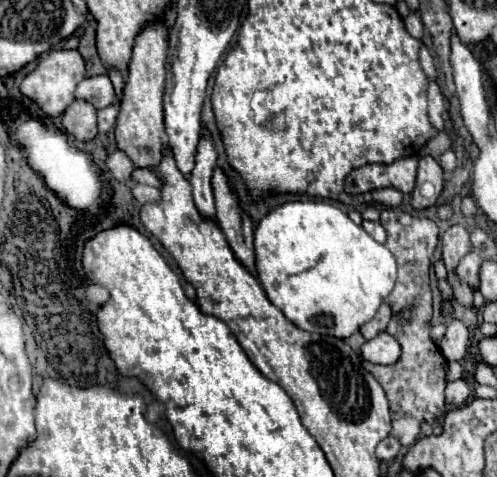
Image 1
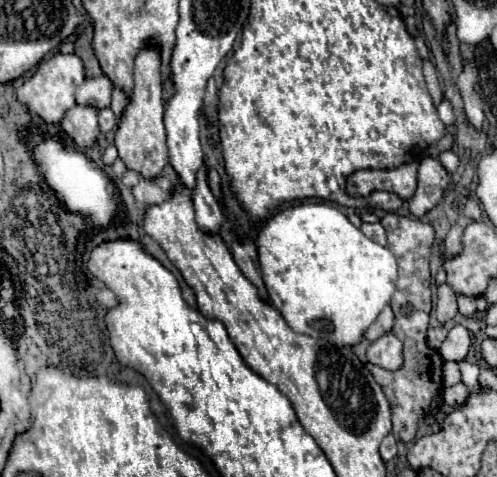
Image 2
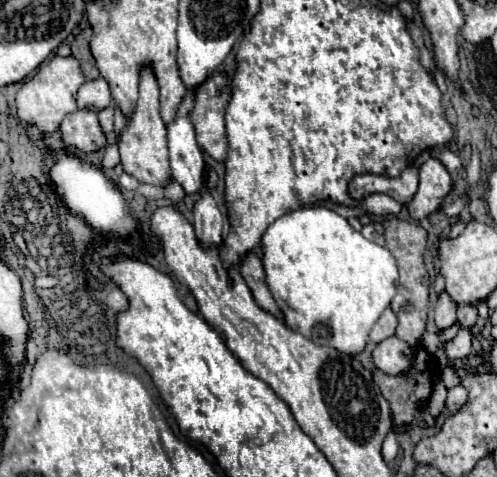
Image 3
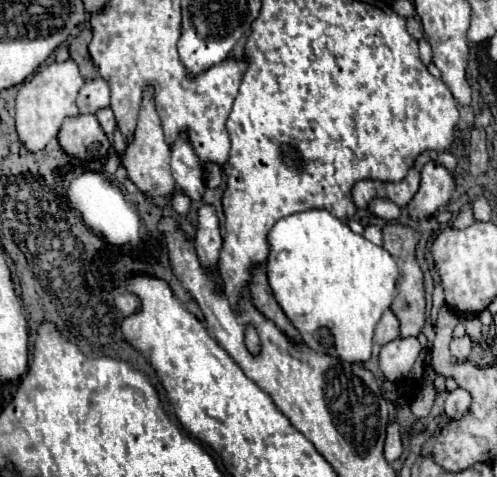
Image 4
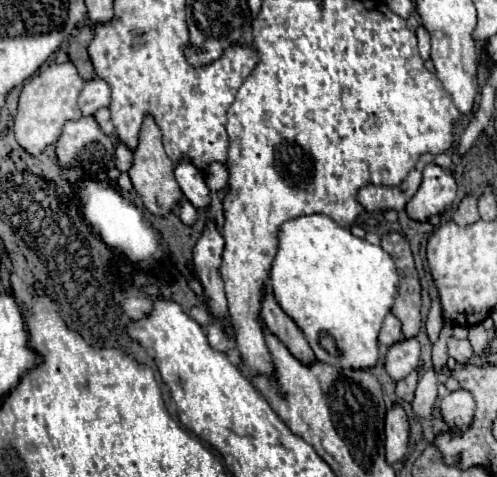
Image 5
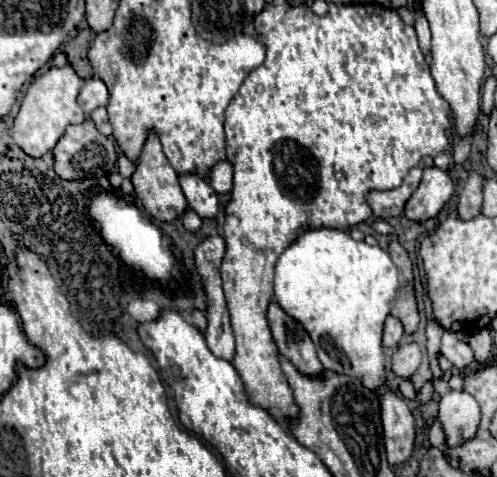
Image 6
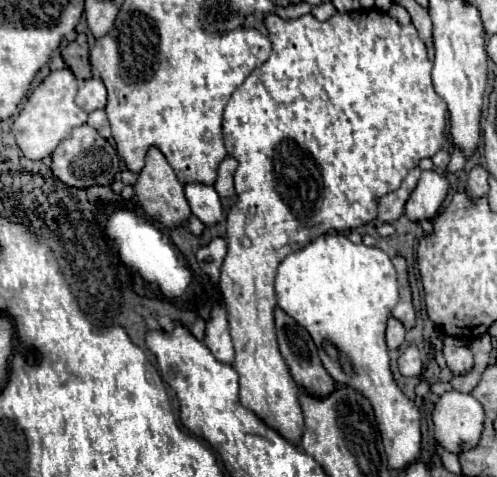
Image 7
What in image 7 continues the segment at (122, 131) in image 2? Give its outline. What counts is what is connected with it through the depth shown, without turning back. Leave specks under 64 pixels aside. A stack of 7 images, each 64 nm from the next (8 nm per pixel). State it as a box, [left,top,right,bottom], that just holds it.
[136,146,192,228]

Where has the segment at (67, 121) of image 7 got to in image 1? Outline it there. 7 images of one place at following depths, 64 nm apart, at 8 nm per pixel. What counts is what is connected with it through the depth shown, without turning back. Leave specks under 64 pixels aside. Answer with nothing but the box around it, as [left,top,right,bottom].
[20,50,86,118]

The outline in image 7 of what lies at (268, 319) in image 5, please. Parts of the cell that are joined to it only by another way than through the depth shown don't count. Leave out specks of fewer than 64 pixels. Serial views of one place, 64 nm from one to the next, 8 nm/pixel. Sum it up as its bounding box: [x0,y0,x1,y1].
[274,308,334,396]

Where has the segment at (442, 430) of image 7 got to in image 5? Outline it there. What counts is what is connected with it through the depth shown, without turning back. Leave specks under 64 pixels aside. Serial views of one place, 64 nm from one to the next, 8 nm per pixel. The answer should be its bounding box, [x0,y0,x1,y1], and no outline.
[440,388,476,430]

